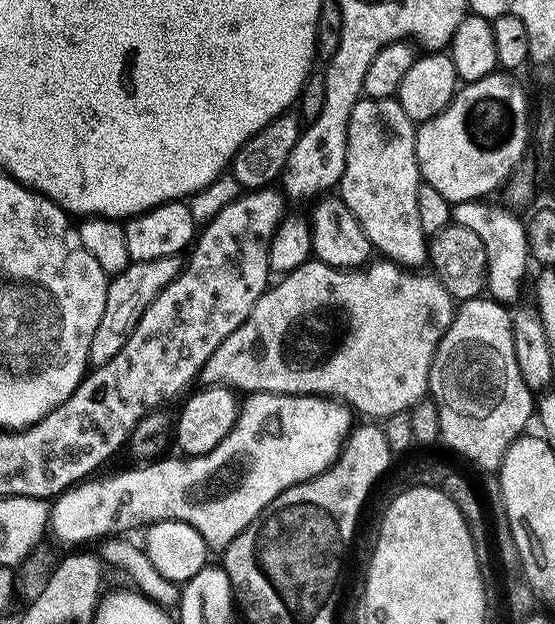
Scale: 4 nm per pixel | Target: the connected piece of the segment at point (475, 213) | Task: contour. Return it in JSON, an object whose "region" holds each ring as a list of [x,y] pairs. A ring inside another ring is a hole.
{"region":[[[473,201],[456,204],[452,207],[452,221],[461,226],[467,226],[469,230],[475,230],[475,234],[482,239],[488,254],[488,293],[492,299],[511,306],[519,298],[521,284],[533,260],[527,238],[527,226],[523,220],[520,221],[509,211],[489,203],[491,202]]]}

